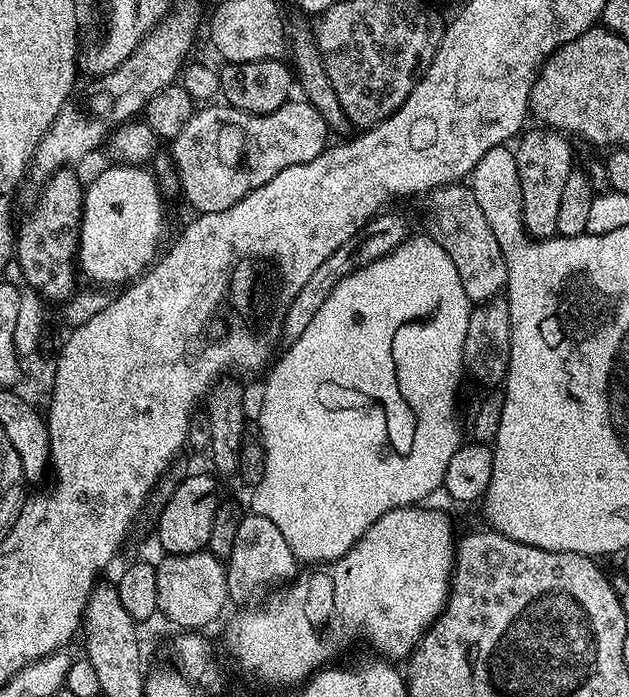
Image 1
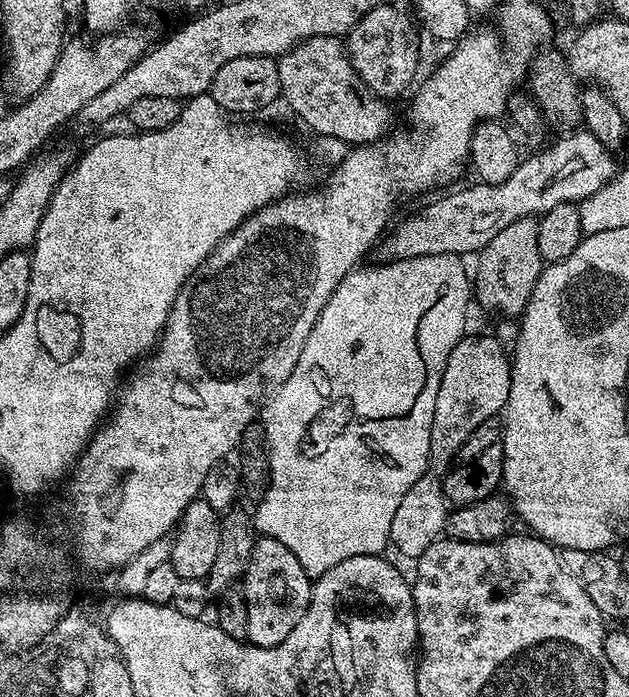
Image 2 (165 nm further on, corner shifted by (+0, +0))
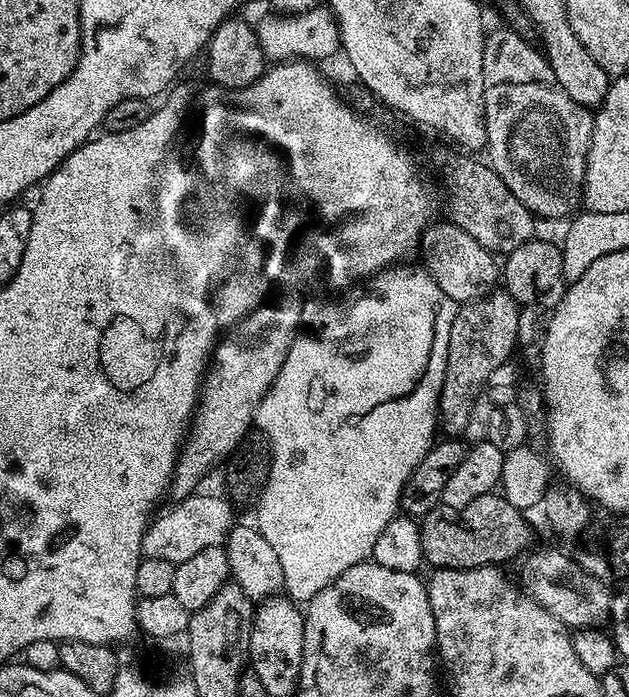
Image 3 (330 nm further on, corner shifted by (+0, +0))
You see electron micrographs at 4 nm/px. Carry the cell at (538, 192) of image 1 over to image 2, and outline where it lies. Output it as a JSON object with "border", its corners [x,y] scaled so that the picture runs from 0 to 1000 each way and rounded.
{"border":[[[851,314],[825,316],[804,324],[798,336],[792,336],[760,364],[763,373],[754,390],[754,430],[776,448],[790,448],[795,456],[825,456],[843,433],[843,422],[849,422],[849,410],[855,405],[868,376],[855,359],[855,320]]]}

